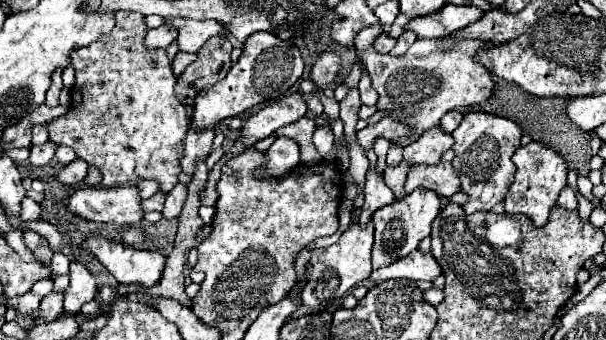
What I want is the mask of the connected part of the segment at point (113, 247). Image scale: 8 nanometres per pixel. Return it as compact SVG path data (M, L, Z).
M92 235L80 243L80 249L98 259L118 283L140 283L152 287L164 269L164 257L158 251L144 251L102 235Z

